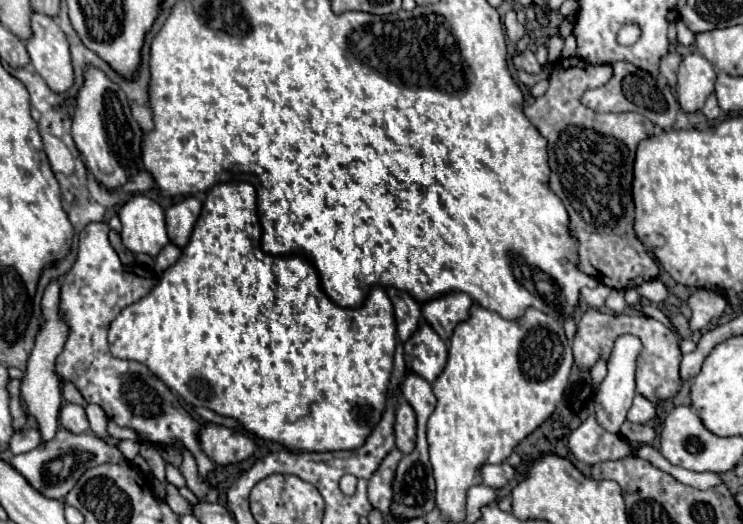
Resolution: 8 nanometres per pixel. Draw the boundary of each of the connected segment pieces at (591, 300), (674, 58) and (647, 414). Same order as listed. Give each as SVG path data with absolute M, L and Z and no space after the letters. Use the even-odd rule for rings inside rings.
M598 284L596 288L582 288L582 298L588 302L592 308L602 308L606 296L610 294L610 288L604 284Z
M672 50L668 56L664 56L662 62L660 62L660 74L666 78L666 82L668 82L672 88L676 88L676 72L678 72L680 62L682 62L682 58L680 58L674 50Z
M636 394L634 396L634 404L632 404L632 408L628 410L628 420L630 422L650 422L650 420L654 420L654 416L656 416L656 408L654 408L654 404L650 402L650 400L646 400L644 396L640 396L640 394Z

